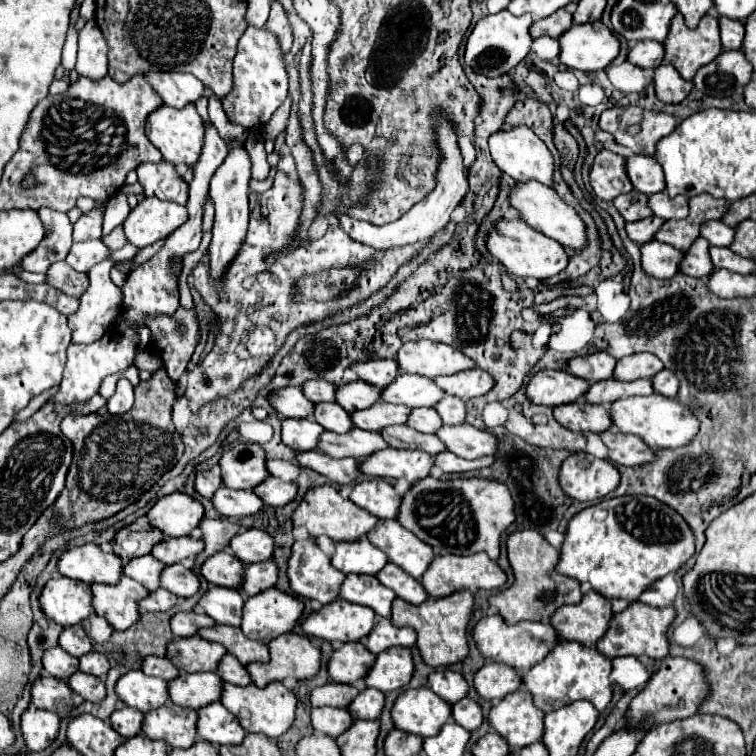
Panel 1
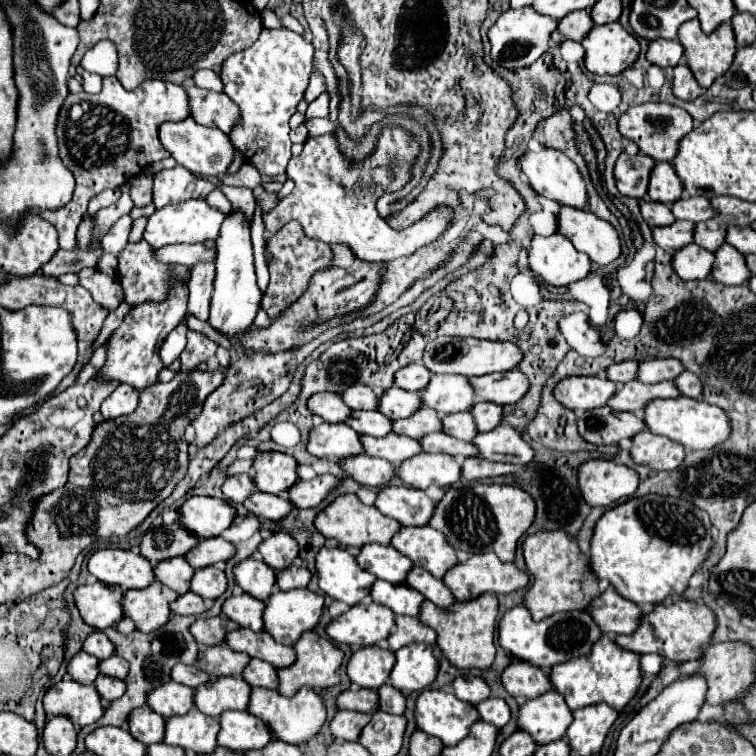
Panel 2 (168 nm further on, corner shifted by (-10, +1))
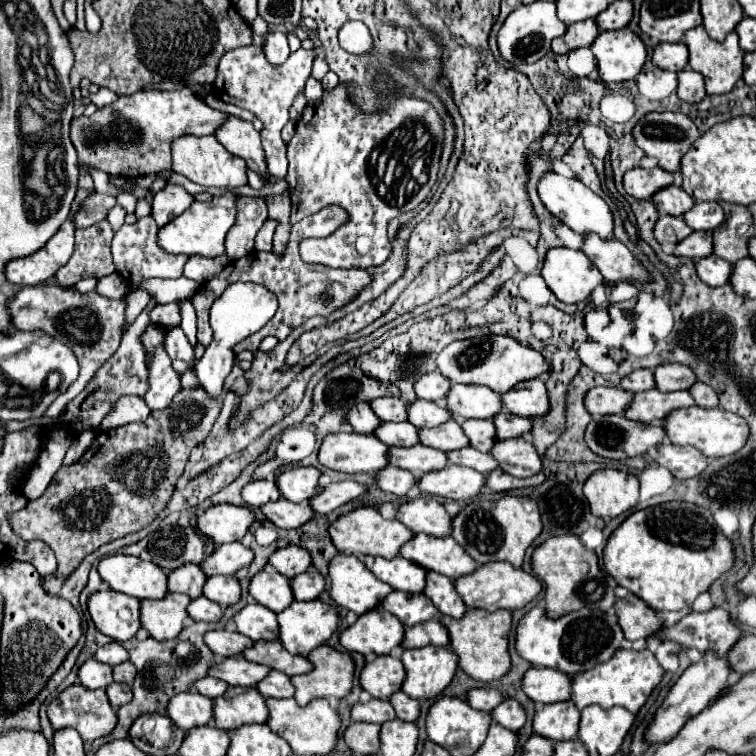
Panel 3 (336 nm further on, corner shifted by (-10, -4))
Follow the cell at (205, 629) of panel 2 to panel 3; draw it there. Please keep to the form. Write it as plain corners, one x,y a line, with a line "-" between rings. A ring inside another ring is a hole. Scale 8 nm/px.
210,630
204,636
204,642
214,652
216,660
224,660
224,656
242,654
244,648
250,648
254,642
240,632
226,632
226,630

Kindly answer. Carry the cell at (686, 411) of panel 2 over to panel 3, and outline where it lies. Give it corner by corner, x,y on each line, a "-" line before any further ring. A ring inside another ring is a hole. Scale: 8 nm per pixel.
700,406
672,410
664,418
664,432
672,444
694,446
708,458
718,458
718,456
728,456
732,452
738,452
738,448
742,448
742,444
748,440
748,424
744,418
720,408
706,410

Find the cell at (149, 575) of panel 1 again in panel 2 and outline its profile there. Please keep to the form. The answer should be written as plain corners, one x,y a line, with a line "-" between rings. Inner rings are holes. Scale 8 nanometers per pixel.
184,557
166,559
154,567
156,579
166,587
174,589
178,595
184,595
190,591
190,579
194,573
196,569
192,569

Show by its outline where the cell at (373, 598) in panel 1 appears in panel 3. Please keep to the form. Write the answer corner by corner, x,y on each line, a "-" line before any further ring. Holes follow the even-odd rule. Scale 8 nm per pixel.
390,592
382,600
382,608
390,614
394,614
406,628
428,622
436,616
434,604
424,594
412,594
412,592

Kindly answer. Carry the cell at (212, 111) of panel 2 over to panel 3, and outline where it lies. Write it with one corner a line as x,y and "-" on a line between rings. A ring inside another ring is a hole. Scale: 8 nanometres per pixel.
228,116
228,120
224,120
224,124
214,132
214,136
228,152
246,160
248,168
264,176
264,150
260,146
260,134
252,126
252,122
246,122
238,116

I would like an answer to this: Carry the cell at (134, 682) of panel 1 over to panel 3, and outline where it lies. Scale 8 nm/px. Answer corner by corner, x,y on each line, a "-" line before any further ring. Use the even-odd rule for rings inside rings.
182,692
174,694
168,700
168,716
178,728
190,730
194,726
202,726
212,720
212,706
214,702
198,692

